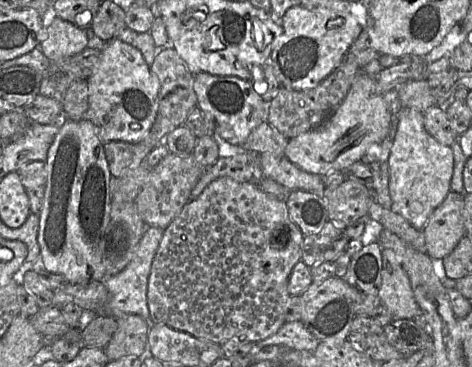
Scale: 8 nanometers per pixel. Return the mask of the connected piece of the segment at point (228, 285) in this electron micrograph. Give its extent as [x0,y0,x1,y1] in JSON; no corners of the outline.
[148,177,304,345]

